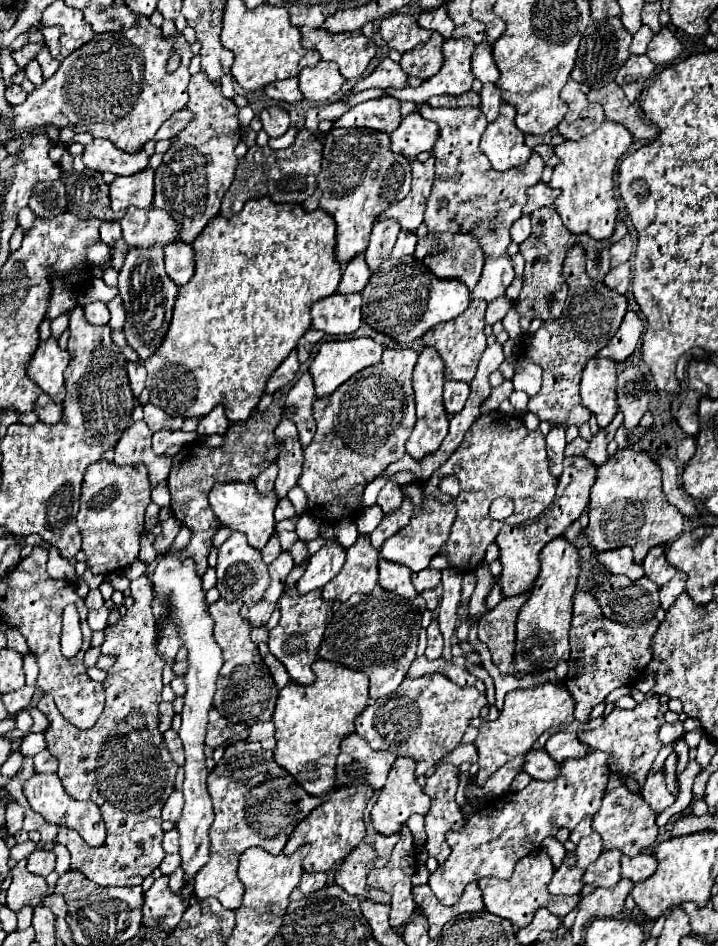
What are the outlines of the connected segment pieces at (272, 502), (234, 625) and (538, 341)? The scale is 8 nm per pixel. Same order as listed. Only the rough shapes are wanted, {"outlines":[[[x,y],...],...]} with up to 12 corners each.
{"outlines":[[[215,483],[209,505],[219,527],[263,549],[275,533],[275,493],[253,483]],[[243,603],[209,605],[223,649],[213,707],[271,721],[279,689],[249,639]],[[569,251],[561,317],[523,337],[543,367],[529,411],[581,427],[581,373],[617,333],[627,297]]]}

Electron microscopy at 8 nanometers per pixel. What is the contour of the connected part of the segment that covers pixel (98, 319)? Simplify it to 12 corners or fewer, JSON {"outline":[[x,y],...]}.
{"outline":[[101,301],[85,305],[85,319],[91,325],[107,325],[109,311]]}

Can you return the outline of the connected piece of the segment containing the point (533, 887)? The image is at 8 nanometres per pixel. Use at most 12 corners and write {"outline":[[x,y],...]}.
{"outline":[[545,851],[523,857],[509,881],[479,881],[485,909],[517,927],[539,907],[559,917],[579,897],[555,897]]}

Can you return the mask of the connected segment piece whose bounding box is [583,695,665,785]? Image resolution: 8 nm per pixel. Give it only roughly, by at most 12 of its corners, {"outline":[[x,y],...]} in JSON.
{"outline":[[649,695],[583,731],[607,767],[639,785],[661,749],[665,717]]}

